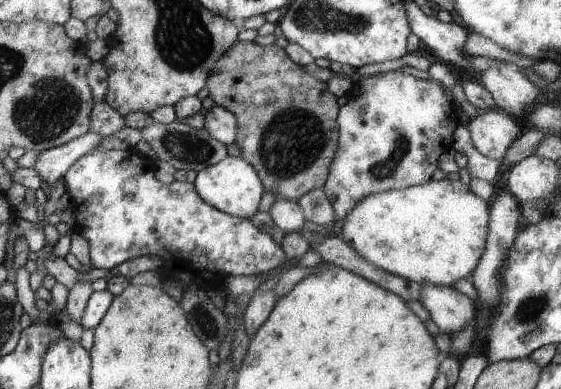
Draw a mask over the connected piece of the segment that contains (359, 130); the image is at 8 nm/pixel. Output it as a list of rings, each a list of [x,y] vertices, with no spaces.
[[[404,69],[402,71],[391,70],[388,72],[380,72],[379,74],[371,76],[356,76],[353,88],[348,94],[347,103],[342,106],[341,115],[337,120],[338,125],[341,126],[340,147],[337,149],[337,153],[333,157],[329,179],[326,180],[326,183],[322,187],[324,193],[326,193],[326,197],[328,197],[328,201],[332,203],[332,207],[334,208],[334,217],[336,217],[335,221],[346,221],[346,216],[348,216],[350,212],[353,212],[354,209],[358,207],[358,204],[360,204],[361,201],[364,201],[366,197],[370,197],[372,193],[382,193],[393,189],[406,189],[415,185],[425,184],[428,179],[432,179],[430,175],[432,175],[432,173],[438,169],[440,155],[442,155],[444,151],[450,151],[450,149],[452,149],[452,141],[454,141],[452,133],[454,133],[454,129],[456,129],[454,125],[456,125],[456,121],[458,121],[458,116],[459,115],[454,113],[452,103],[448,101],[446,93],[444,93],[442,83],[436,83],[436,80],[423,74]]]

